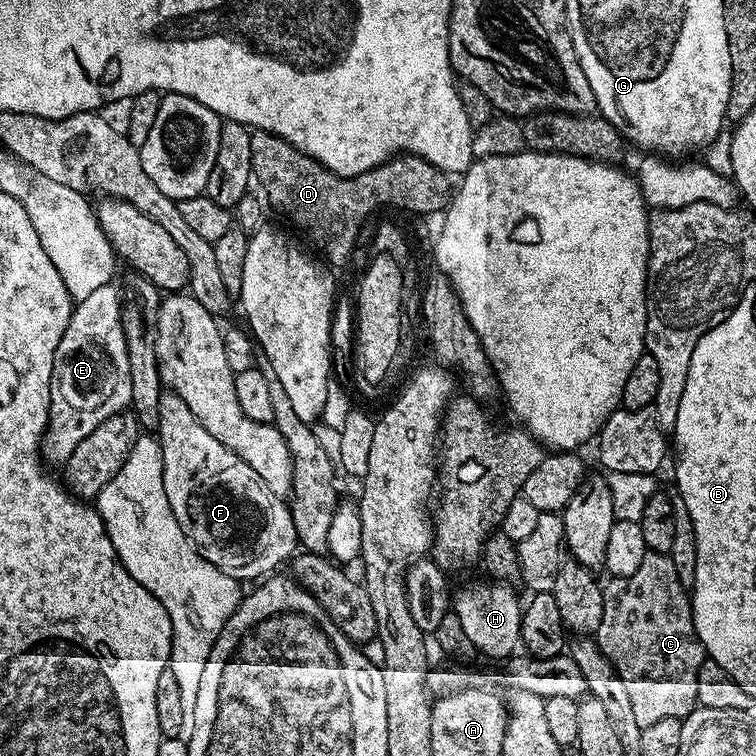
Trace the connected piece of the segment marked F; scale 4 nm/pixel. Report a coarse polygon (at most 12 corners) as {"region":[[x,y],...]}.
{"region":[[177,392],[158,402],[166,498],[244,582],[298,548],[291,507]]}

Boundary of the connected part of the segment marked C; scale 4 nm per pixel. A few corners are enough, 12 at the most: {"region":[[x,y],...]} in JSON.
{"region":[[674,562],[607,582],[594,639],[638,726],[698,706],[706,653]]}

